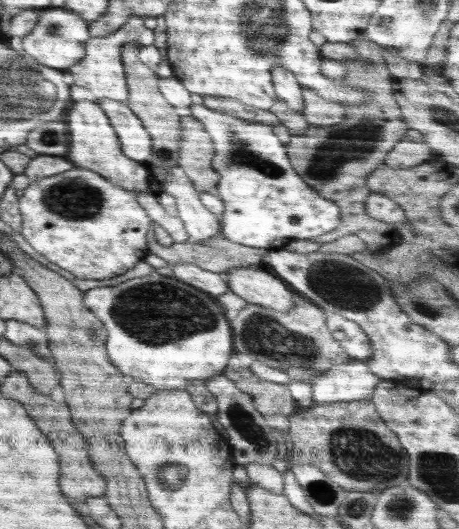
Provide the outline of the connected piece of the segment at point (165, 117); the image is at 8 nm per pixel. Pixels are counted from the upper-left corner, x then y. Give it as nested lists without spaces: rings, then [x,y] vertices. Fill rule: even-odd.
[[[126,42],[122,47],[123,54],[121,54],[121,60],[123,60],[123,68],[125,68],[125,75],[127,76],[127,86],[129,86],[129,108],[133,110],[133,114],[137,114],[137,118],[143,122],[145,130],[151,134],[151,140],[153,140],[153,152],[155,154],[161,154],[161,160],[159,162],[151,162],[151,166],[155,166],[155,170],[159,170],[157,178],[163,180],[165,174],[171,174],[174,171],[179,172],[180,168],[177,166],[177,156],[165,156],[165,154],[177,154],[179,150],[179,114],[175,114],[175,108],[169,106],[169,102],[161,96],[161,92],[157,90],[157,76],[145,66],[142,62],[139,62],[138,44],[133,42]]]

